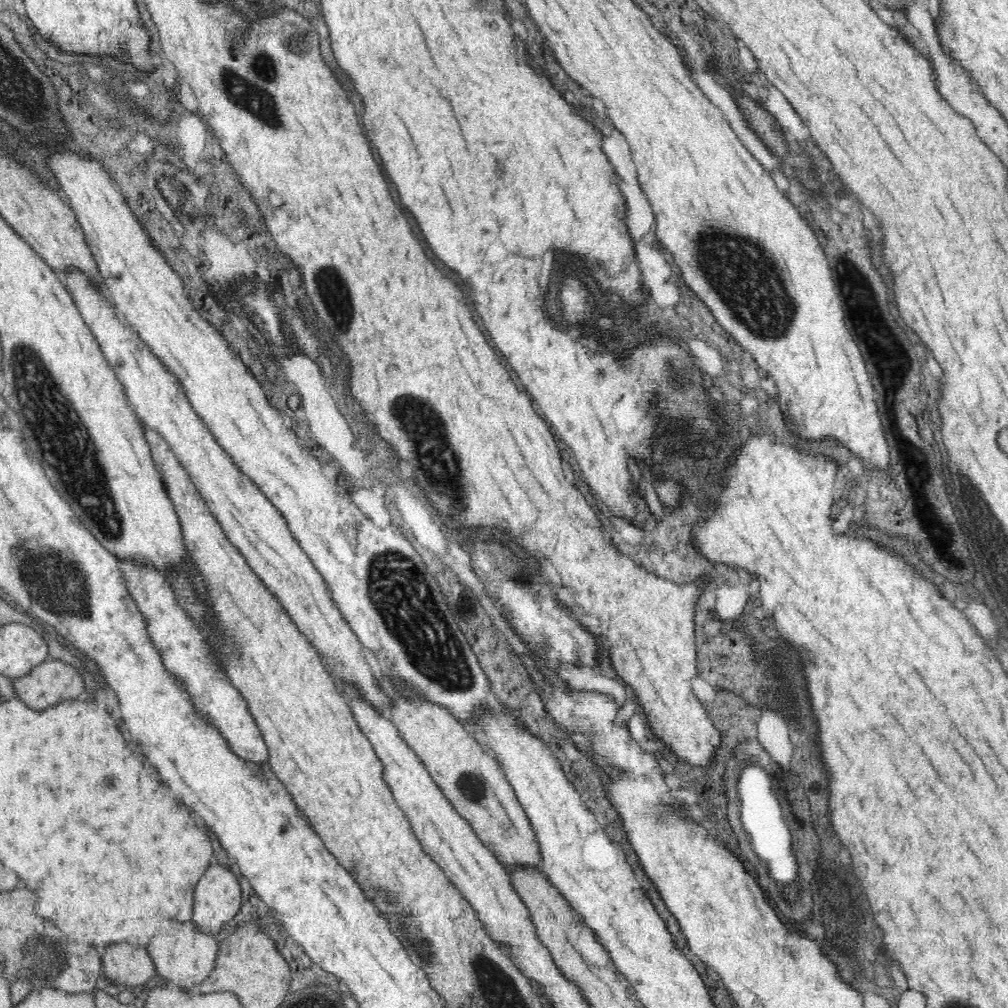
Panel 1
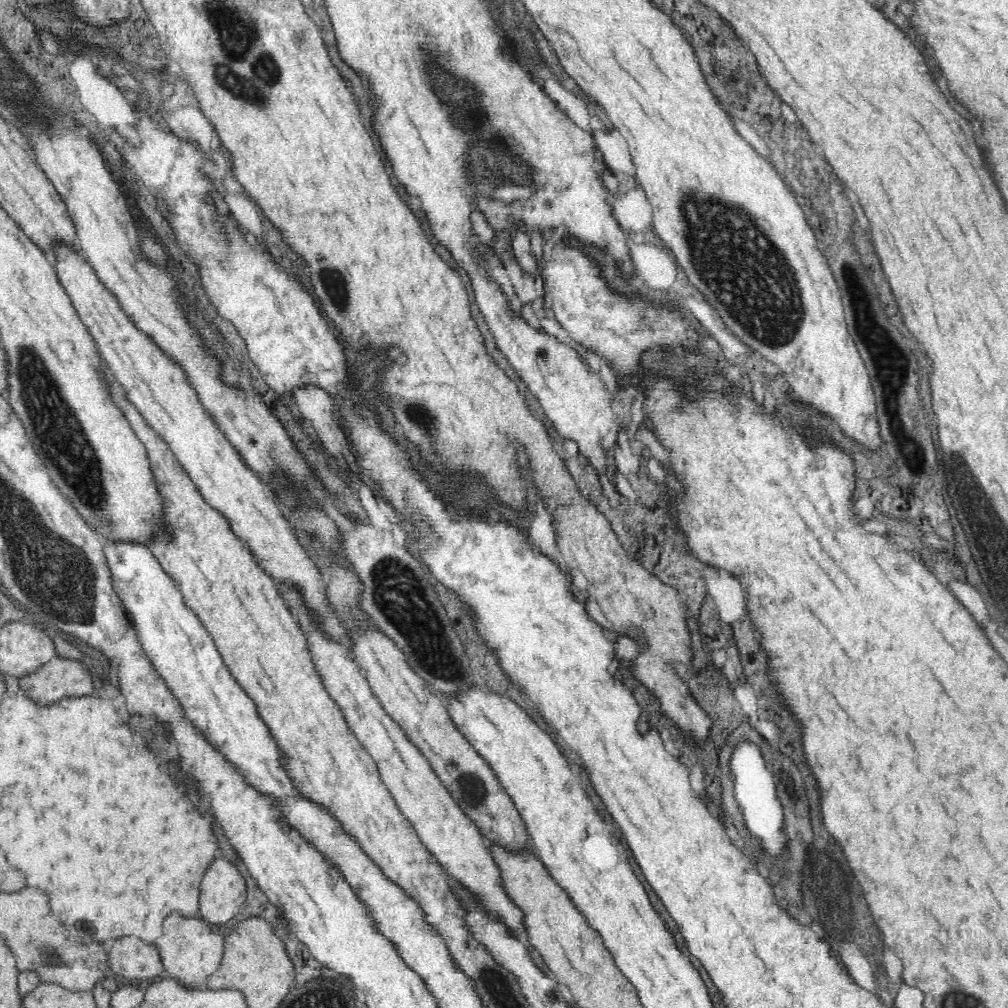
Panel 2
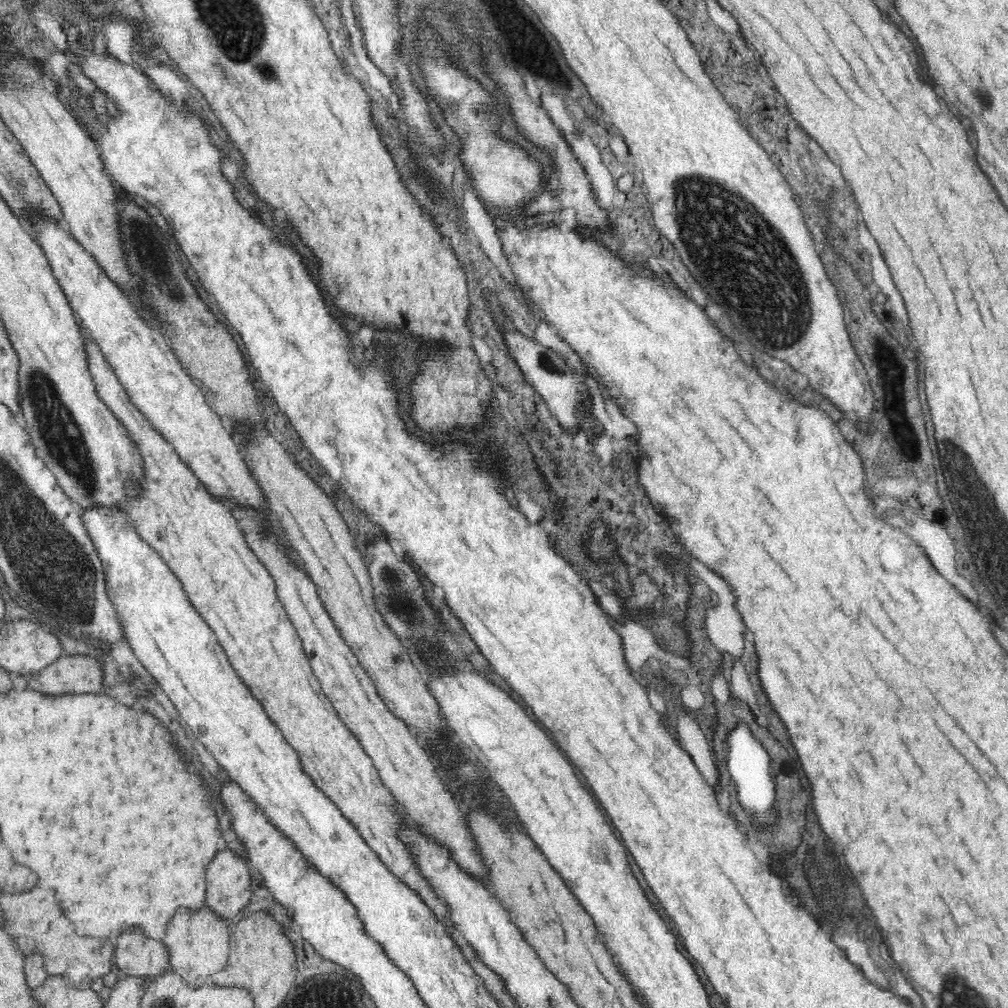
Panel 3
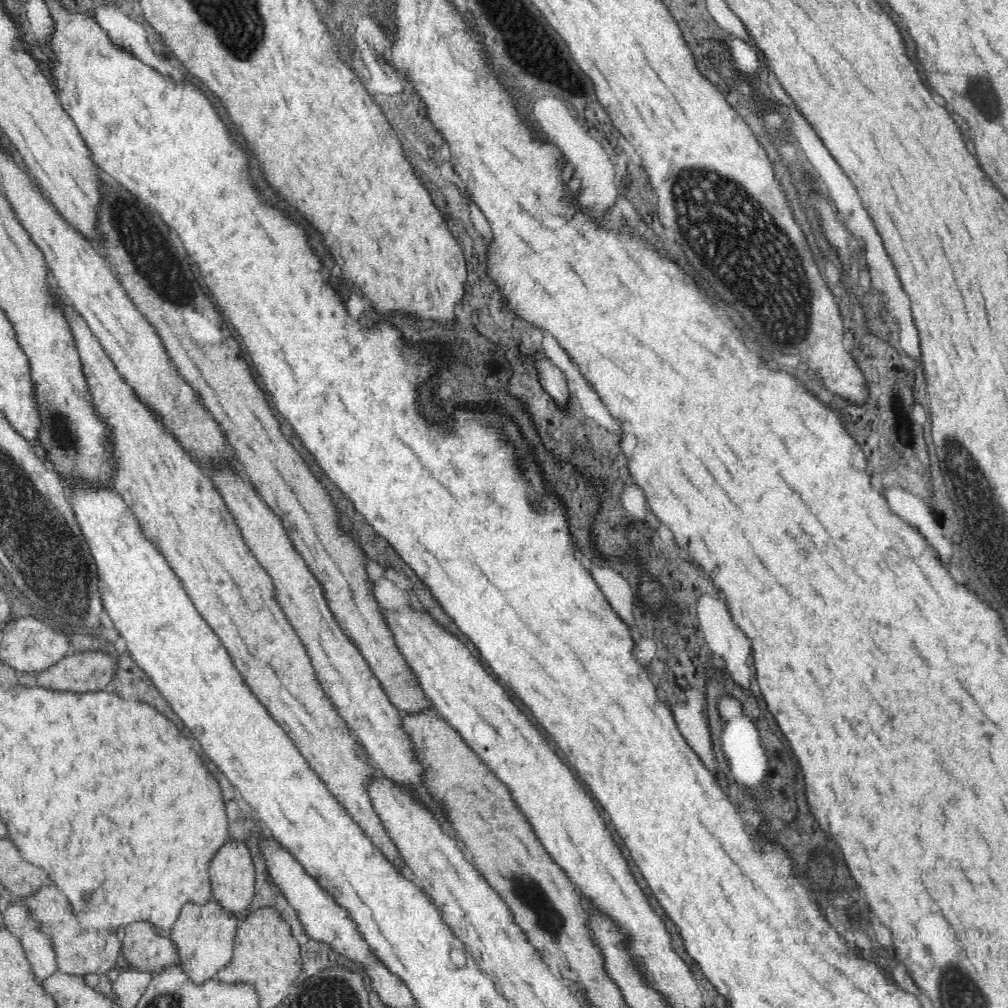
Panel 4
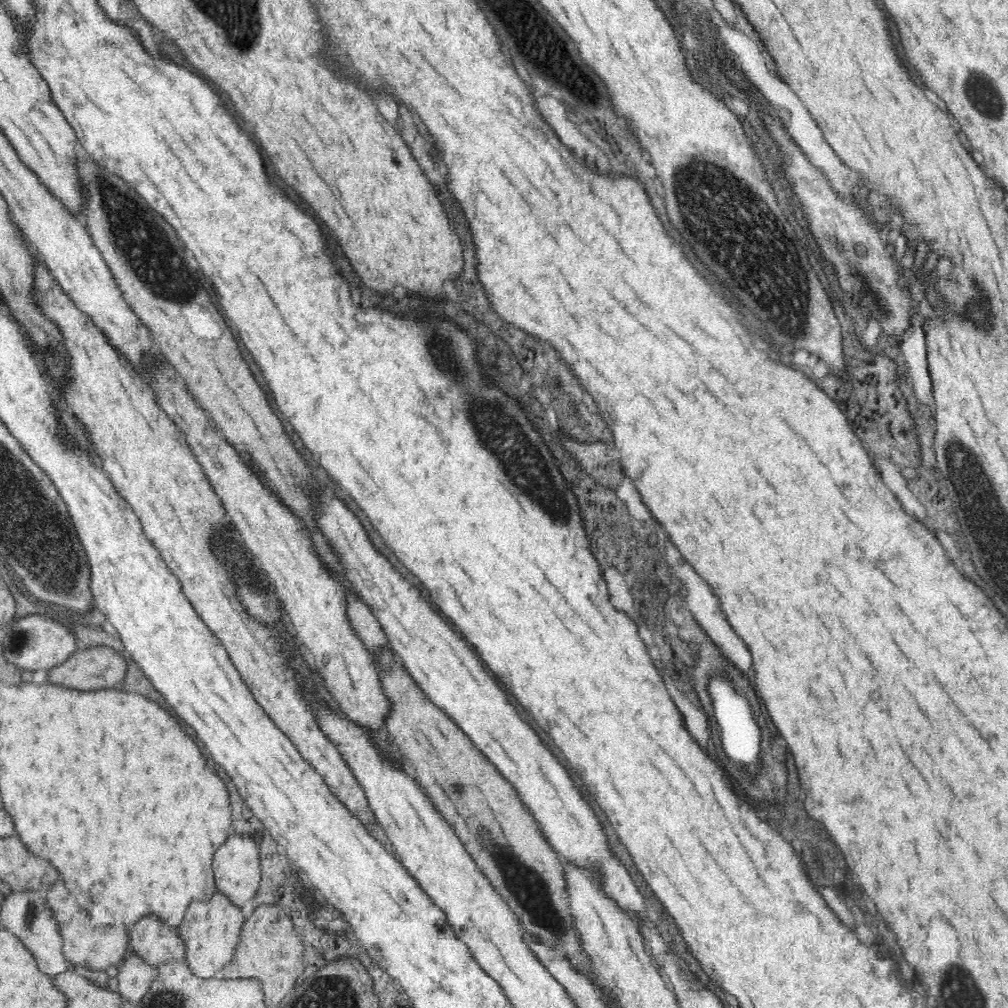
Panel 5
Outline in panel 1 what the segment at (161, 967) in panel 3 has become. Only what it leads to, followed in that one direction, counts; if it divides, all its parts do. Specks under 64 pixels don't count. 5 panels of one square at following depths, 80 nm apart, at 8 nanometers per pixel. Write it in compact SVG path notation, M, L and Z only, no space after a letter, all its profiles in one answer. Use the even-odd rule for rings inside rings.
M112 943L101 949L106 978L121 988L143 990L145 983L157 975L152 957L146 947L132 943Z

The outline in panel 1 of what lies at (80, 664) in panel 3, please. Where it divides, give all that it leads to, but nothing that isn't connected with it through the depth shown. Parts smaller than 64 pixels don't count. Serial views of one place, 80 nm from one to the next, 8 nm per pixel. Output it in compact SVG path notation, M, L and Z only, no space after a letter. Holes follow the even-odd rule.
M52 658L34 666L27 675L13 679L13 687L21 702L33 710L42 711L64 701L85 697L86 684L74 666Z

